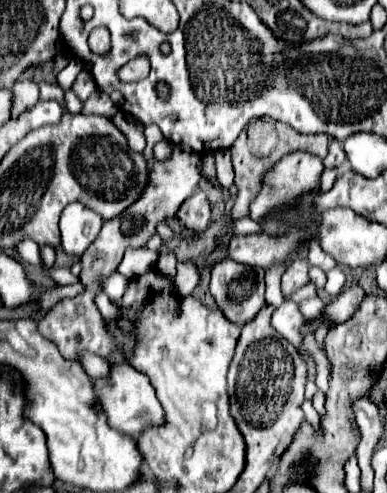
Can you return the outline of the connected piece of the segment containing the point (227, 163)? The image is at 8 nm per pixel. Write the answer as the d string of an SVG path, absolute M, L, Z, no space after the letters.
M218 150L216 156L216 172L218 172L218 182L224 188L230 188L234 184L234 170L232 170L232 160L230 160L230 150Z

